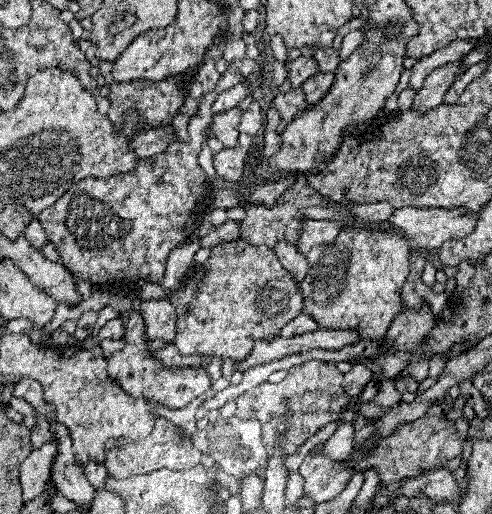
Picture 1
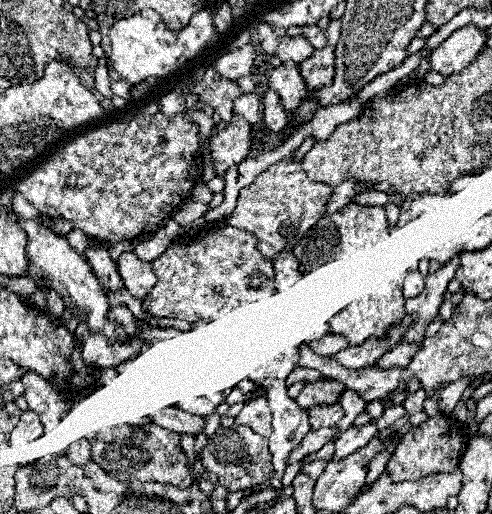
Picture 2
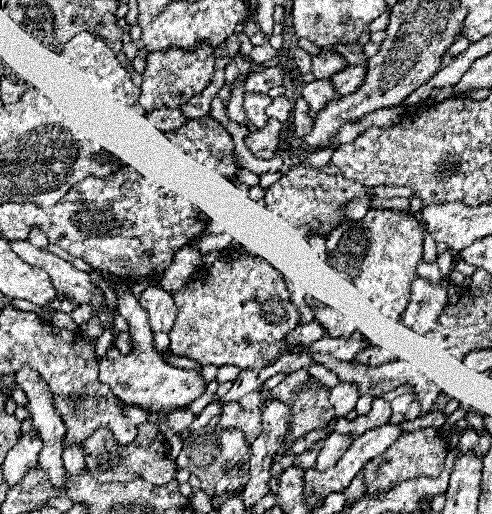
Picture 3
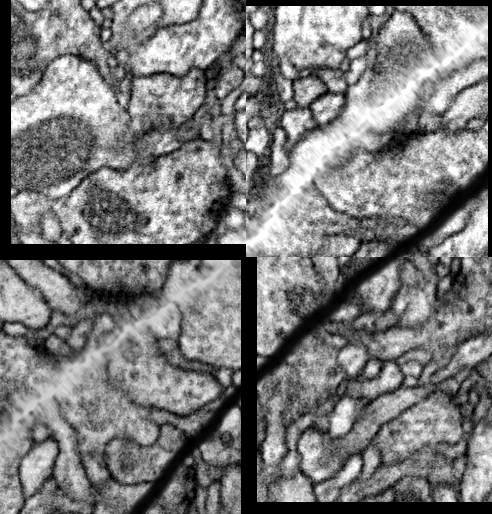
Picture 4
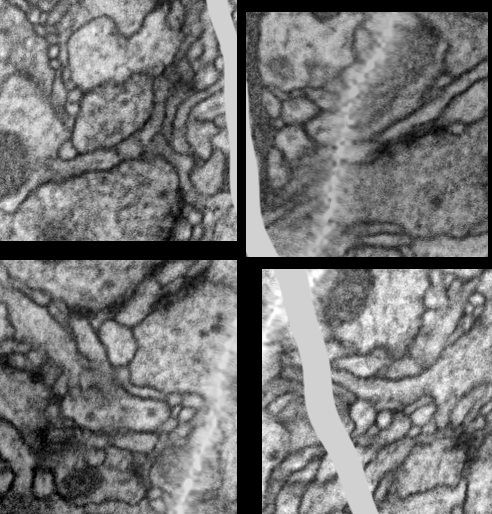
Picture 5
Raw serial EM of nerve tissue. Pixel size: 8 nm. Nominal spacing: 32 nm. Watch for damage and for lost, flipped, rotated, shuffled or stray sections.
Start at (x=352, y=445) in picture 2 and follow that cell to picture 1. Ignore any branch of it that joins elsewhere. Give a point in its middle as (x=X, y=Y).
(x=339, y=447)

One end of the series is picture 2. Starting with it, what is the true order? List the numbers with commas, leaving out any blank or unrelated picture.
2, 5, 3, 4, 1

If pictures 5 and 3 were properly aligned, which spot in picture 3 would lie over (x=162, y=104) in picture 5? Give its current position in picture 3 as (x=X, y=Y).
(x=222, y=72)

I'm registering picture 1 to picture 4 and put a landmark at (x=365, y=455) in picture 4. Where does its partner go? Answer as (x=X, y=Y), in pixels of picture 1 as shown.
(x=365, y=474)

